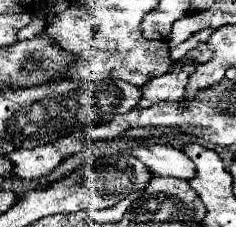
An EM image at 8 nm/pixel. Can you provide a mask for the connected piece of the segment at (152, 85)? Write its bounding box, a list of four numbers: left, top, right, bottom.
[137,63,195,109]

